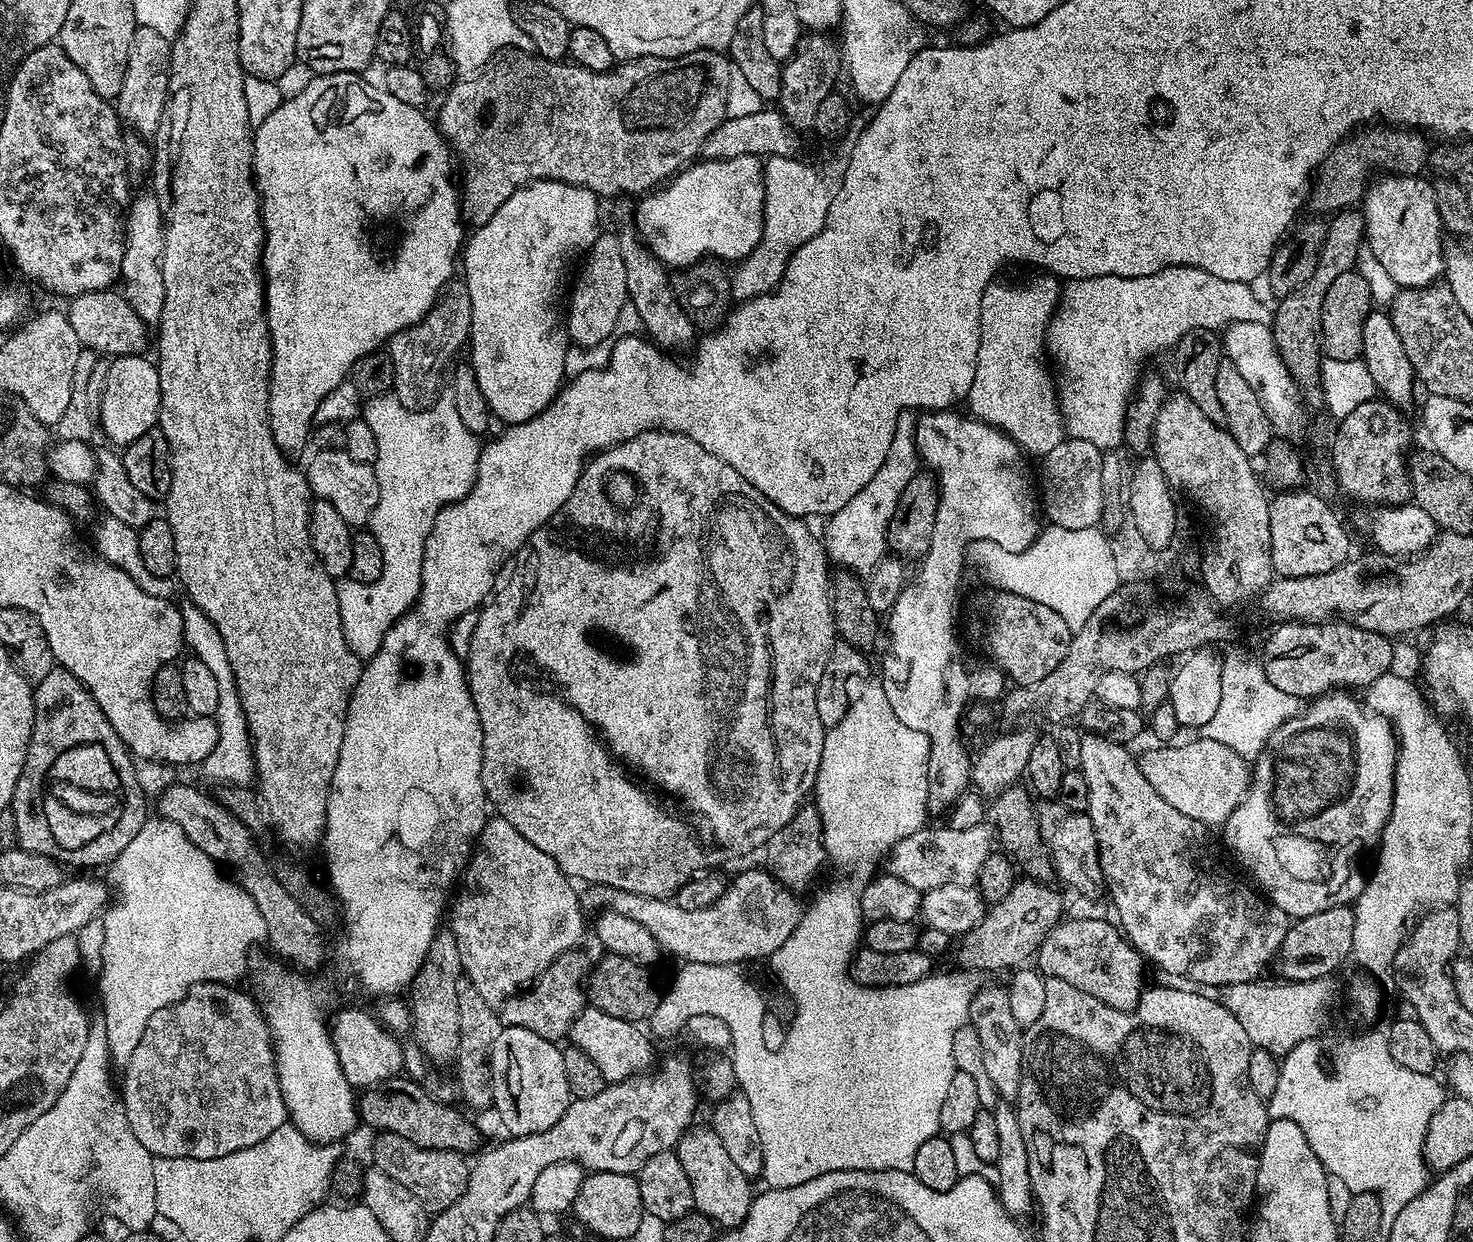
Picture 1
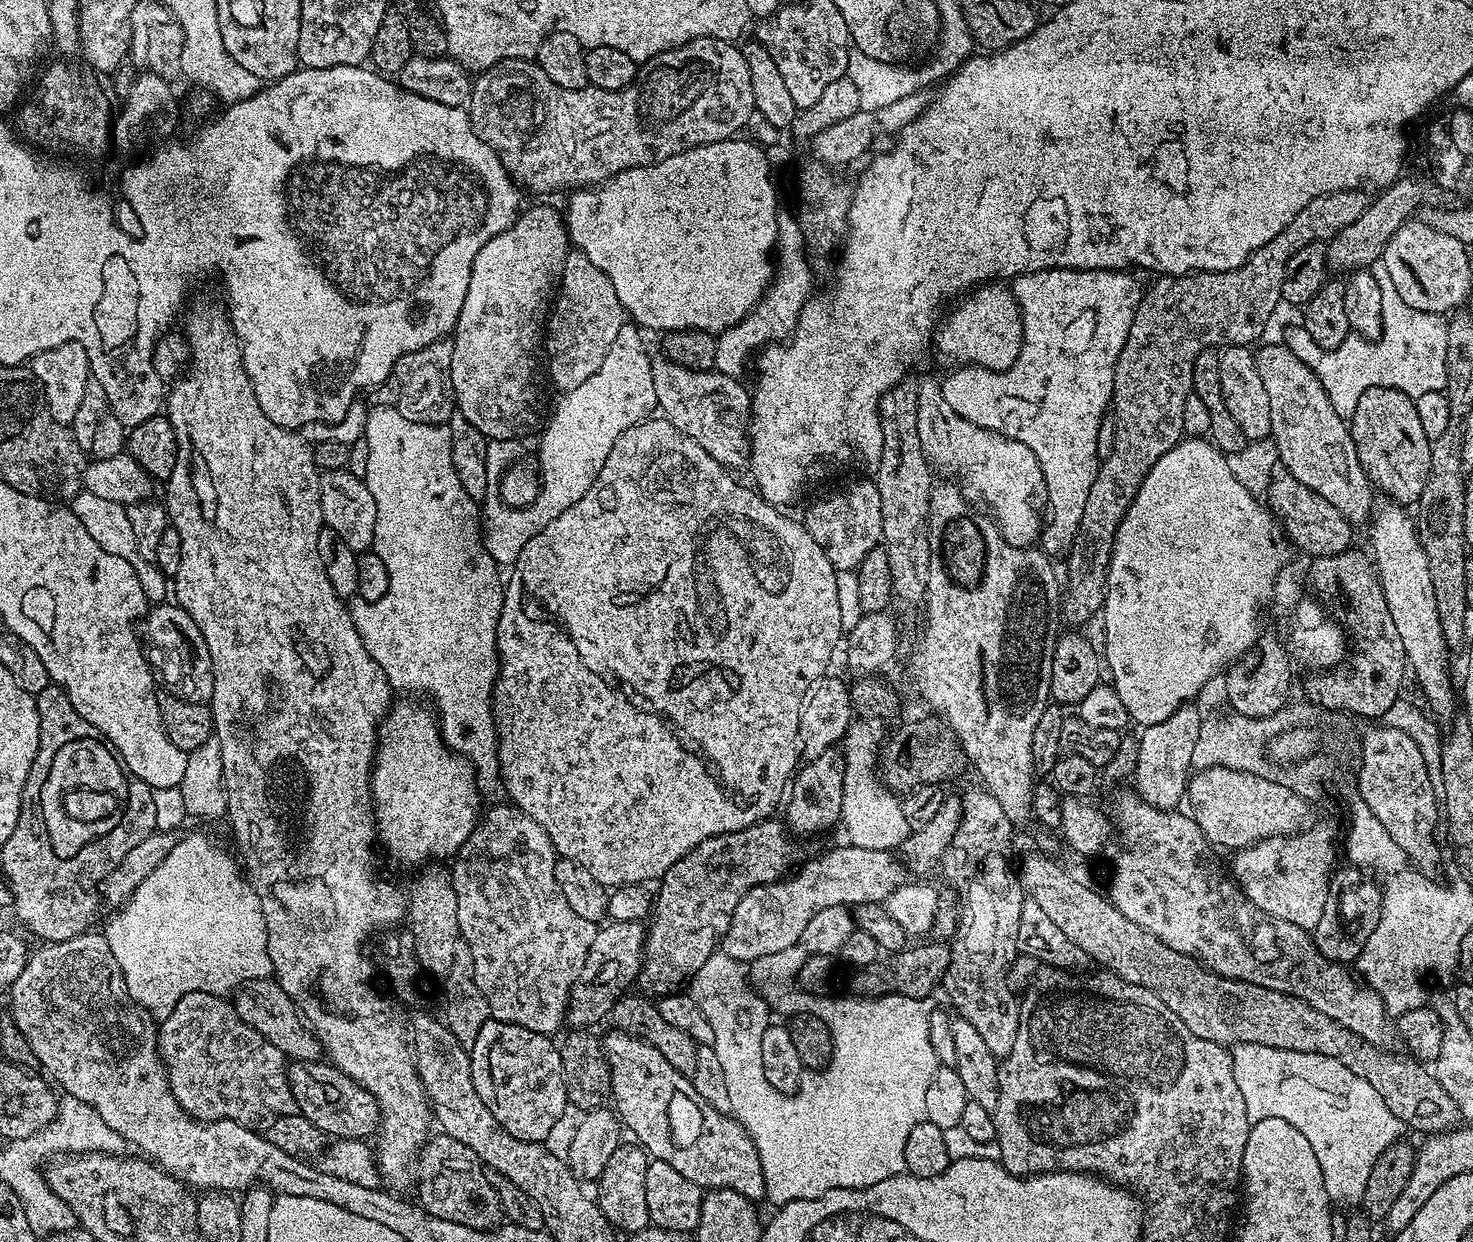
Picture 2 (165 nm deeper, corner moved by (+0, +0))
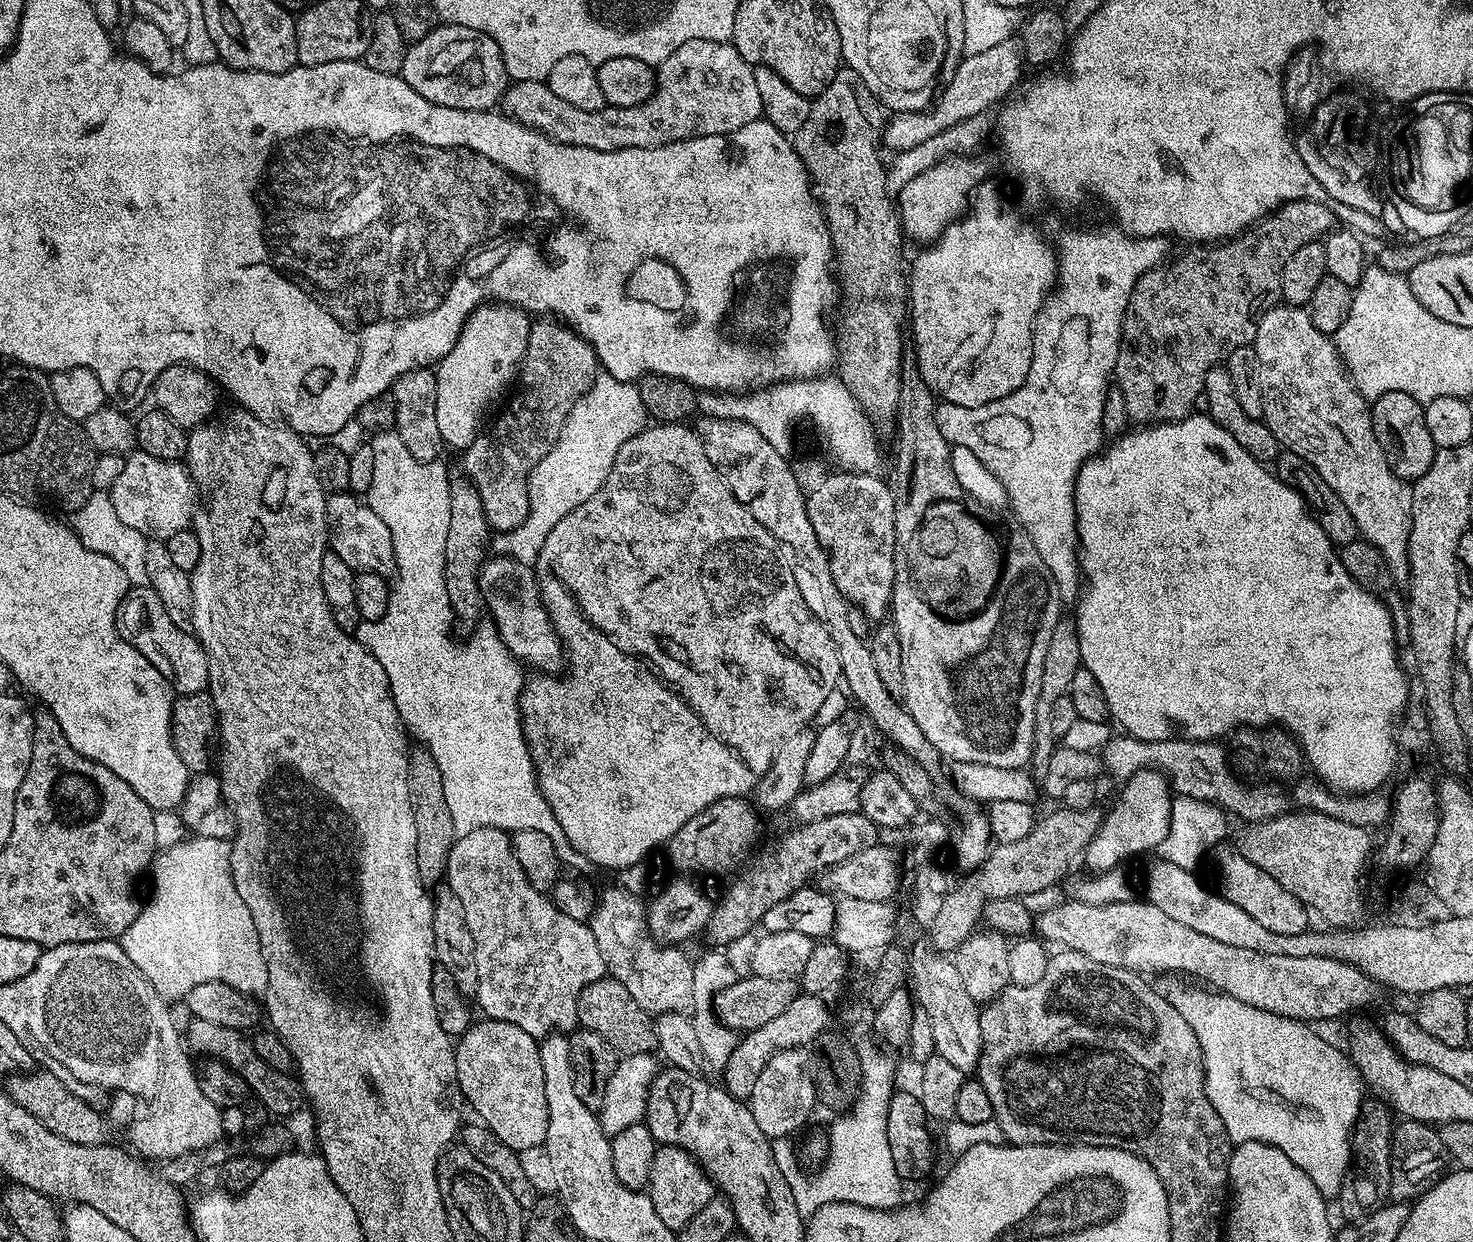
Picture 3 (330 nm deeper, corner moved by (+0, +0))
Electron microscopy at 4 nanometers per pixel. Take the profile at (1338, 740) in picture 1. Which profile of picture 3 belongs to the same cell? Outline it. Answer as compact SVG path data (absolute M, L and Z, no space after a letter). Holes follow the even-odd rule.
M1224 852L1220 856L1220 885L1219 891L1234 906L1246 910L1254 922L1266 926L1266 930L1272 930L1274 934L1302 934L1309 931L1309 909L1304 907L1303 902L1294 898L1290 890L1286 890L1270 874L1266 874L1254 862L1250 862L1244 856Z

